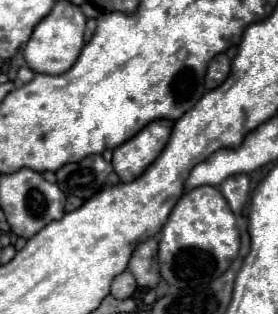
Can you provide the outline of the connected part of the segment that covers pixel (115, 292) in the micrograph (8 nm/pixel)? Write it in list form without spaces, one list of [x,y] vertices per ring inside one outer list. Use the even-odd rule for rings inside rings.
[[[124,270],[122,274],[118,274],[114,280],[112,280],[112,288],[110,288],[110,294],[114,298],[130,298],[136,290],[136,280],[132,278],[132,274],[128,270]]]

